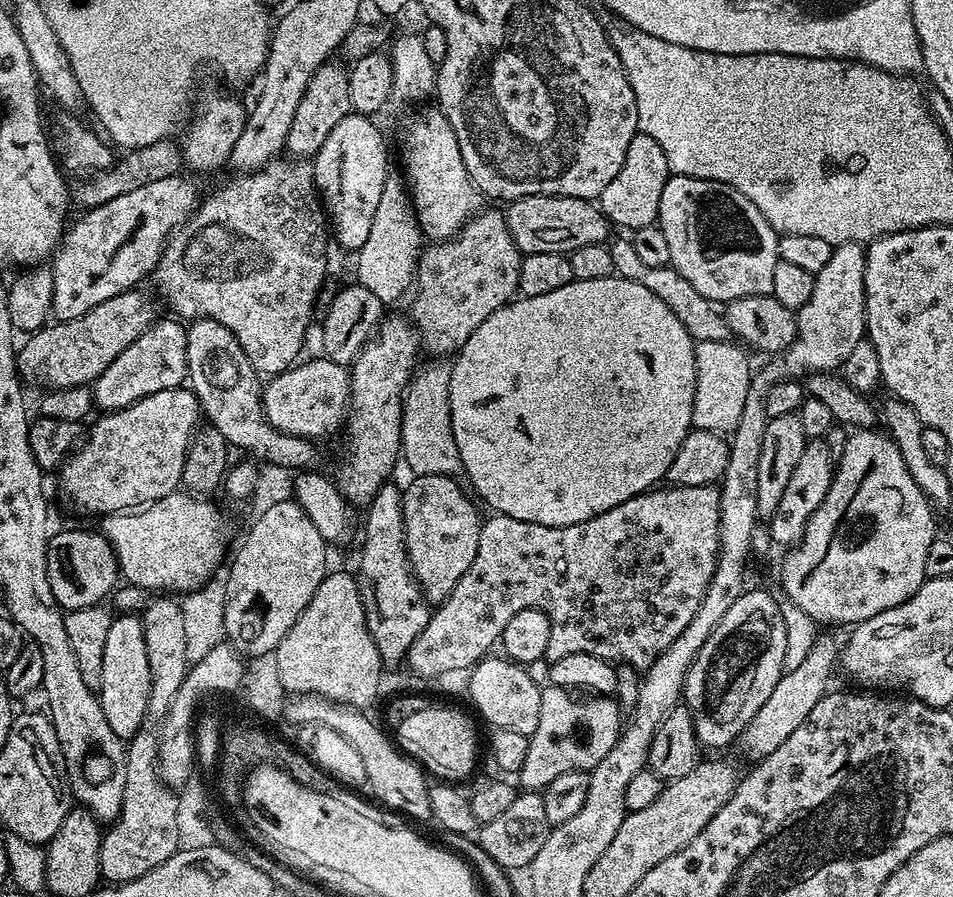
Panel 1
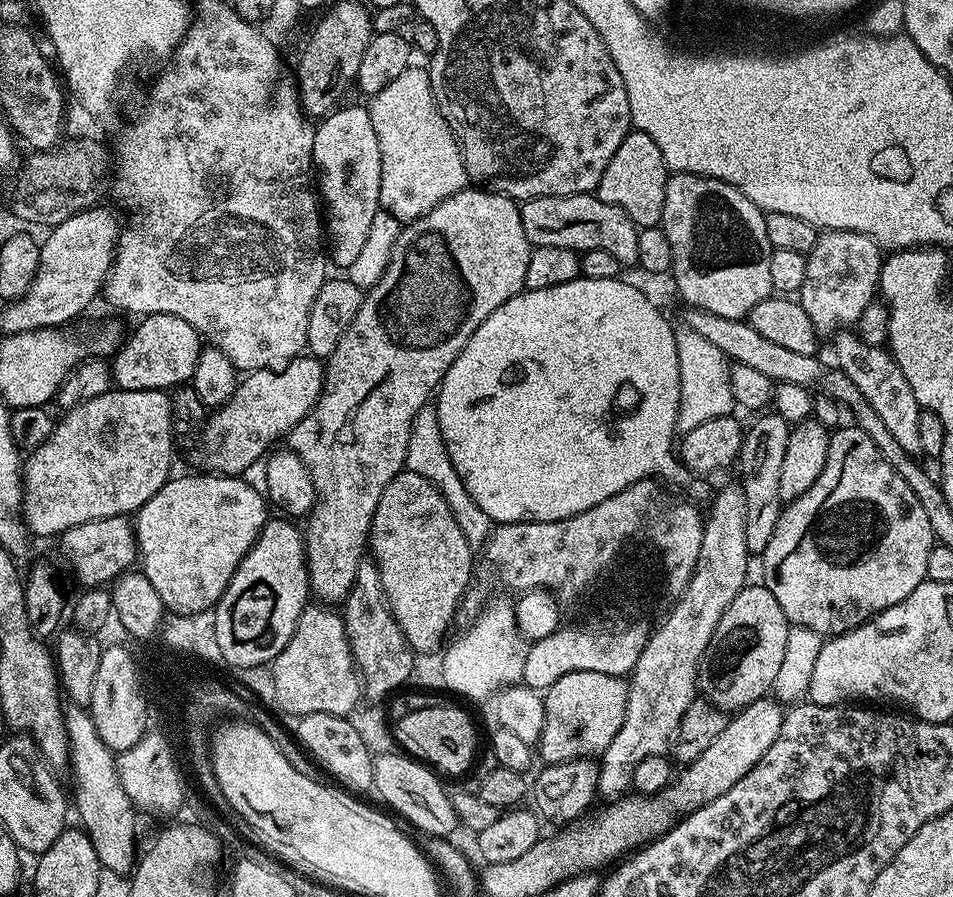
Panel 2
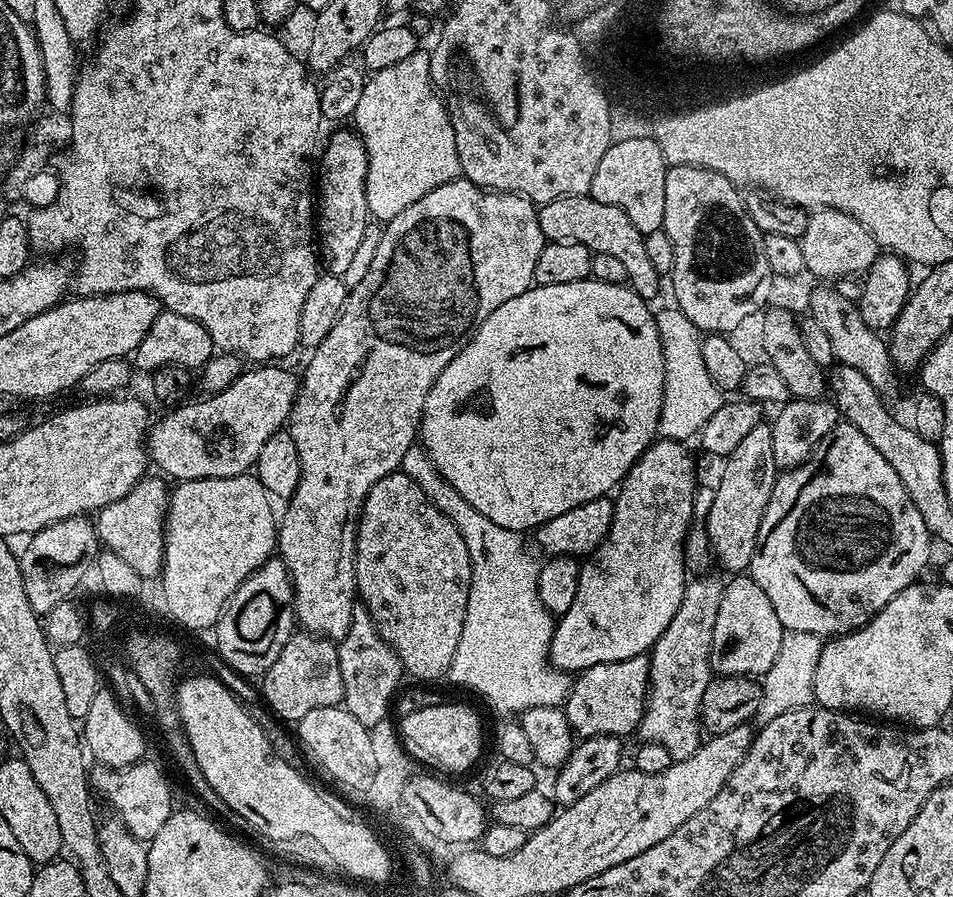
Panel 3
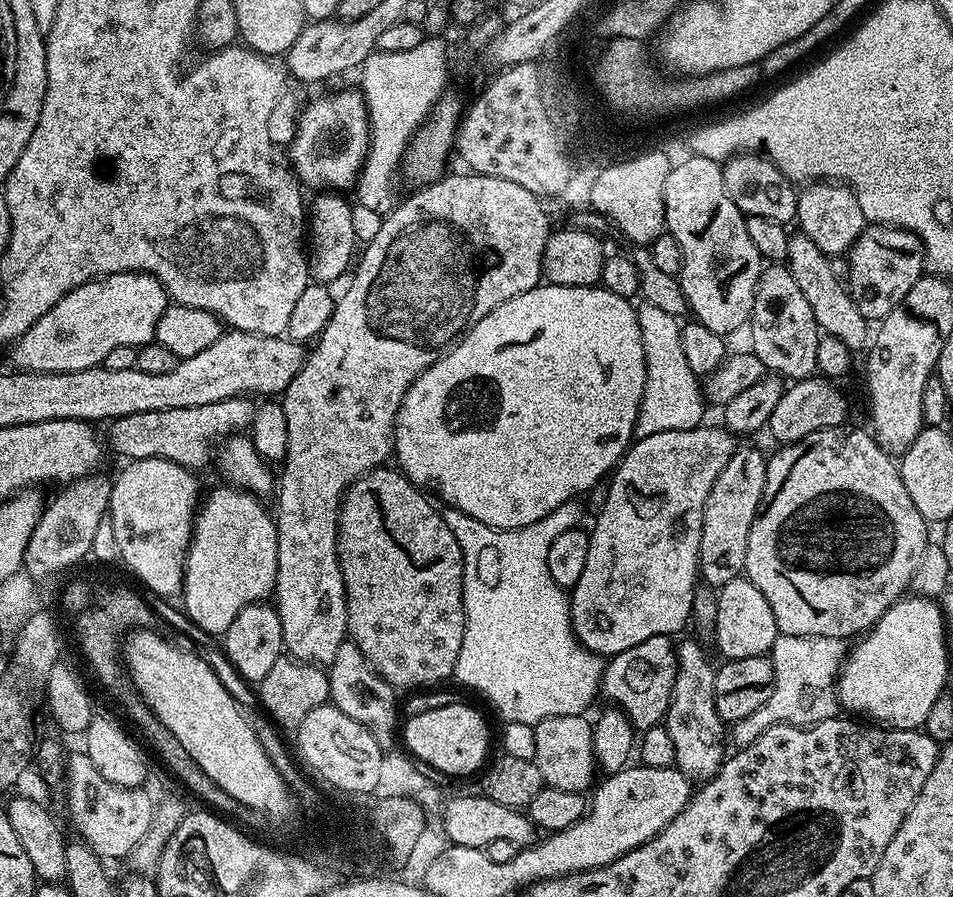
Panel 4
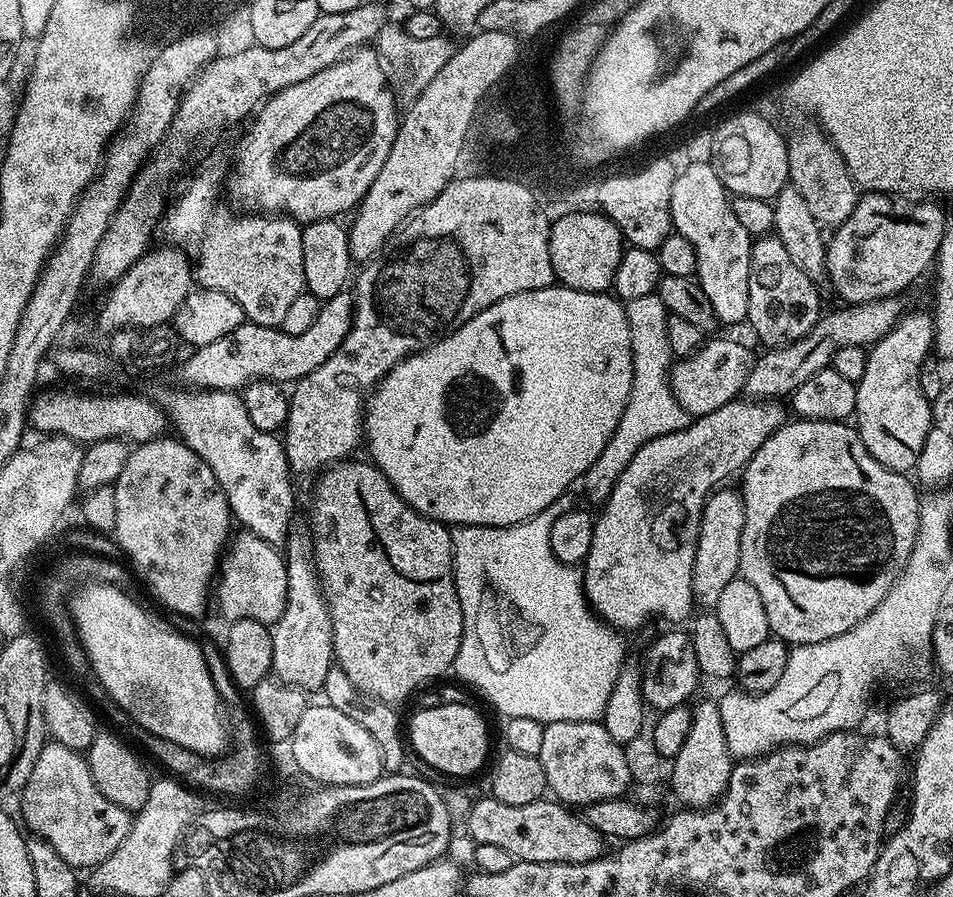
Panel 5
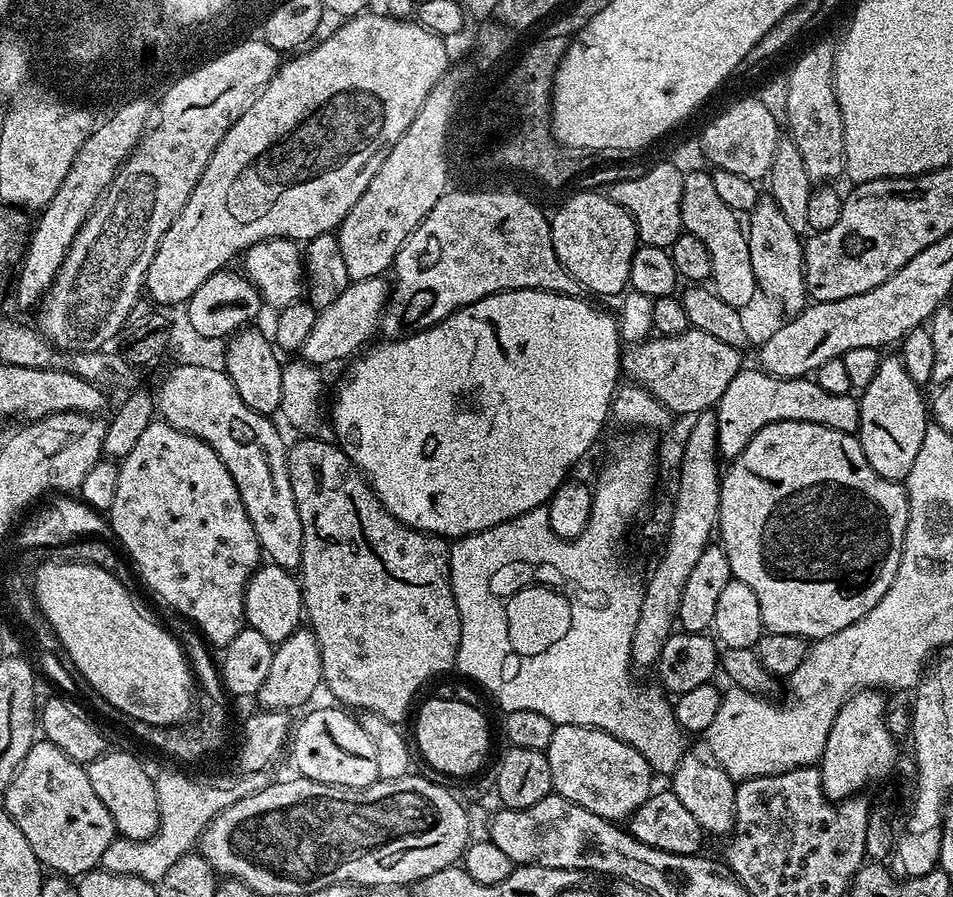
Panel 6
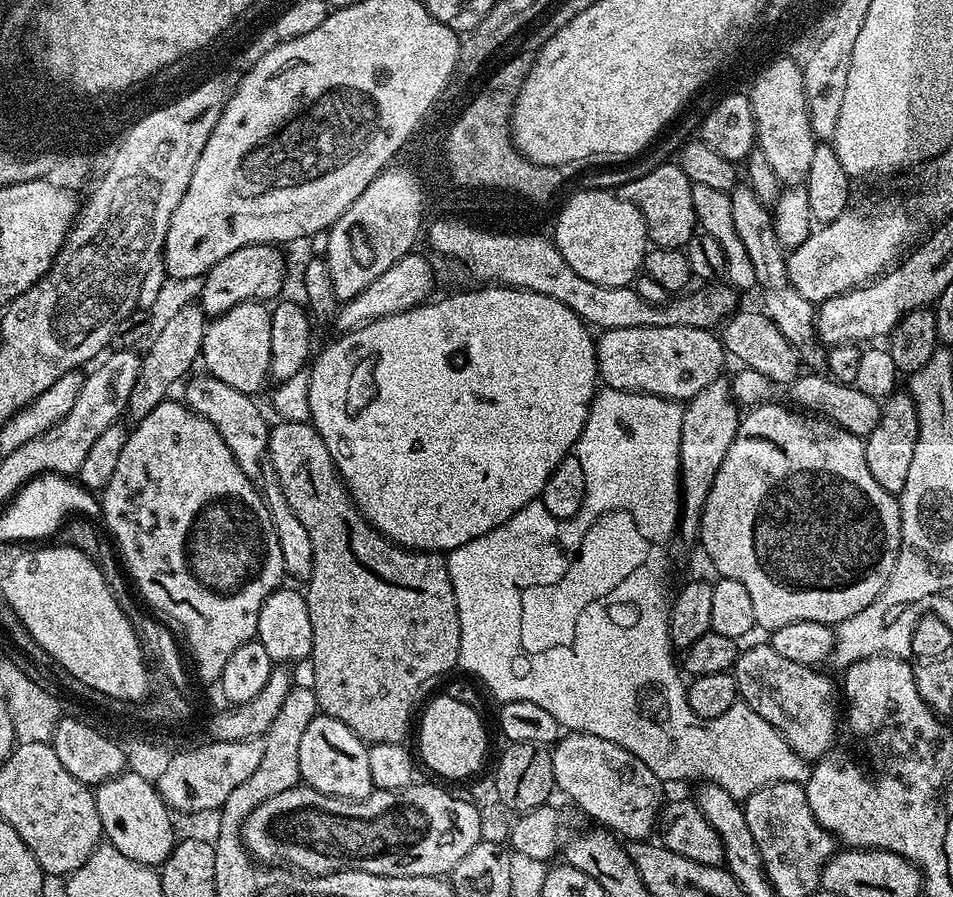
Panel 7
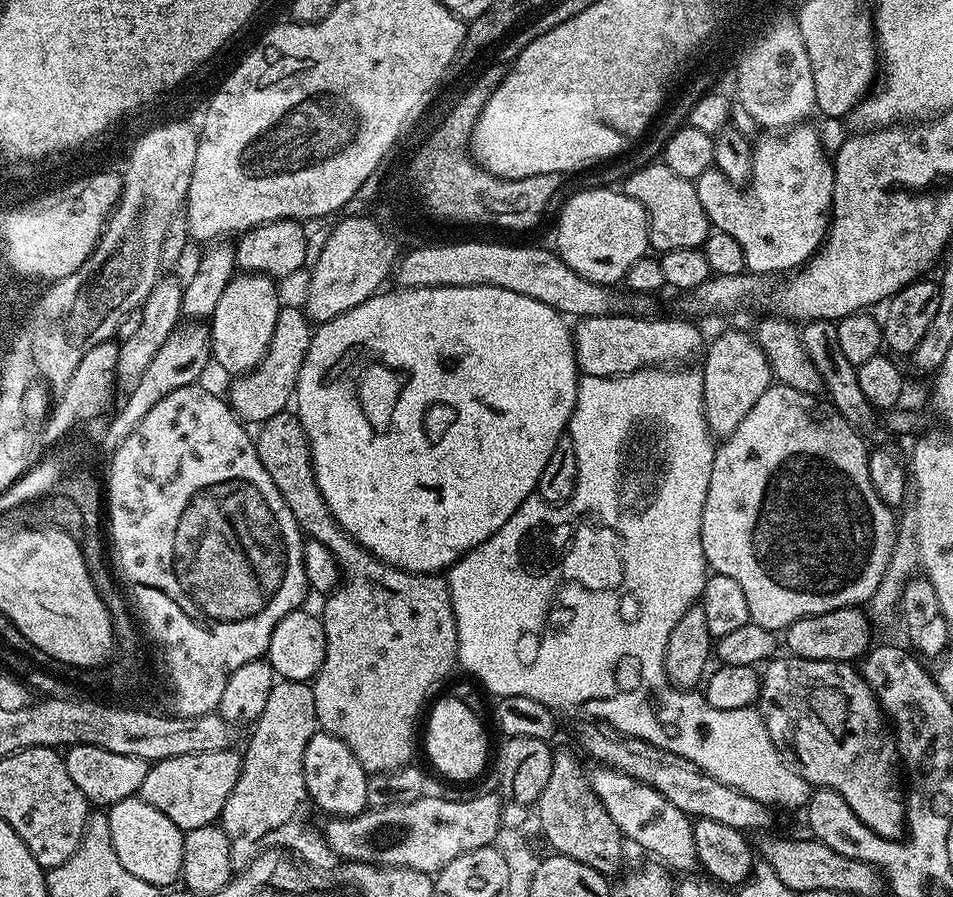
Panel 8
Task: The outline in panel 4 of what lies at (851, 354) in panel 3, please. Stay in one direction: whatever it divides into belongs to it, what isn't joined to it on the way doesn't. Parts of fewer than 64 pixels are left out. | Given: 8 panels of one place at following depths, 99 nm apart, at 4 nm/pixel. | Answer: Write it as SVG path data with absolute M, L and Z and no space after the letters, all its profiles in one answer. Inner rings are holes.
M803 234L789 235L786 265L794 281L798 282L799 289L810 302L821 333L834 338L842 338L842 342L846 342L846 346L853 350L859 350L860 347L863 349L870 340L869 321L864 319L858 306L853 302L845 281L841 277L840 280L836 277L832 264L833 261L830 257L822 250L818 250L818 246L814 246L814 242L810 242L808 236Z

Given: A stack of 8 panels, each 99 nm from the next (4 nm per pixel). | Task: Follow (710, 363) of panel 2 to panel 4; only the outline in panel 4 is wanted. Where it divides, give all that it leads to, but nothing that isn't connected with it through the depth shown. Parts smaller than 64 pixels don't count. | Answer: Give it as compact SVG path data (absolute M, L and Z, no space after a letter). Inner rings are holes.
M641 303L636 308L638 328L642 330L642 344L646 350L646 390L642 396L636 423L636 440L662 430L690 430L701 427L704 420L706 397L701 377L690 370L686 350L682 346L682 324L674 314L666 314L658 306Z

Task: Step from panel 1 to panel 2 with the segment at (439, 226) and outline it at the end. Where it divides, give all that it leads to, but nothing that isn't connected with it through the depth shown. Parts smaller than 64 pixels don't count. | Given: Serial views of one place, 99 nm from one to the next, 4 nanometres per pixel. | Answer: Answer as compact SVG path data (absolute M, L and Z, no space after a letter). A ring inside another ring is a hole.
M410 66L402 70L402 74L398 74L398 78L390 82L390 86L382 86L382 90L371 97L366 109L373 123L374 133L378 136L381 151L380 207L383 211L389 212L395 220L415 222L430 214L430 210L437 208L446 198L469 187L468 171L460 153L460 144L446 118L442 118L442 110L438 110L427 67Z

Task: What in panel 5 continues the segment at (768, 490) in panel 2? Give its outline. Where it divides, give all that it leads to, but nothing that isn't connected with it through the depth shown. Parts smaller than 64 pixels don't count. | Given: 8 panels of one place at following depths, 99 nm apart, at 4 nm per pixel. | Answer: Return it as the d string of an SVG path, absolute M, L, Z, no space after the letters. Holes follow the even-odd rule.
M717 487L704 503L700 515L700 533L692 571L692 598L704 610L715 609L718 597L724 593L726 586L730 586L730 582L740 576L744 499L735 487L728 487Z

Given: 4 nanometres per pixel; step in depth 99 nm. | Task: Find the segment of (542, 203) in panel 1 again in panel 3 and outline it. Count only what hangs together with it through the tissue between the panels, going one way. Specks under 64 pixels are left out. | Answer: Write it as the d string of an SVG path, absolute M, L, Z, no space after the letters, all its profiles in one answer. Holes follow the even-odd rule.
M591 194L558 198L554 202L539 205L538 226L542 226L545 241L572 240L586 246L593 254L611 254L613 258L618 258L626 270L627 283L632 289L644 300L655 301L655 296L660 292L662 274L654 270L646 254L644 236L634 226L634 222L630 222L630 218L618 210L618 206L606 206L606 202L598 202Z

